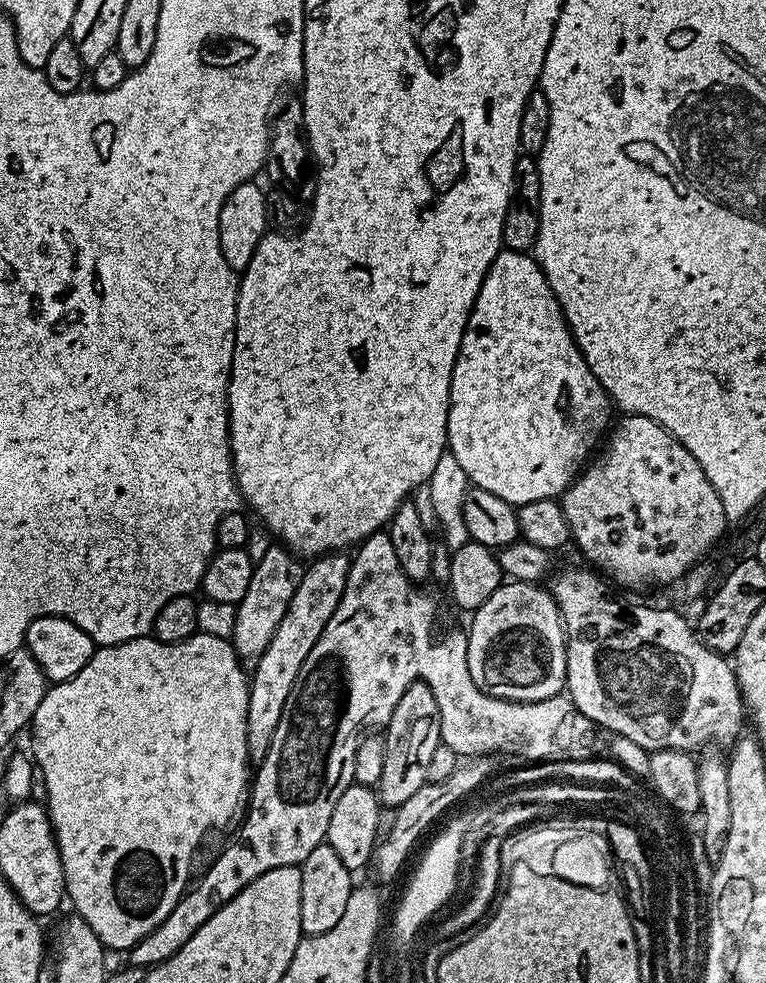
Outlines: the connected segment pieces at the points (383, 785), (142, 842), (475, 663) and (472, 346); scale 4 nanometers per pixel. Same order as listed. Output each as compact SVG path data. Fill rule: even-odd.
M412 683L398 700L390 722L384 728L386 746L382 778L376 793L383 807L400 807L428 782L431 755L441 745L441 715L433 691L425 683Z
M197 630L190 638L186 638L177 644L164 644L161 640L157 640L155 636L149 634L147 636L139 636L130 642L122 642L114 646L106 646L105 648L97 647L92 653L90 662L86 662L86 666L82 666L82 670L78 670L78 674L74 674L74 678L62 680L53 683L51 687L45 691L42 702L38 702L38 710L34 710L32 715L32 723L30 725L30 733L32 732L32 752L31 759L34 761L35 767L38 769L38 776L44 779L44 796L46 807L48 809L48 821L52 824L52 832L56 836L56 845L60 851L62 858L62 870L64 871L64 890L67 899L72 900L75 915L82 917L83 920L94 930L94 934L98 934L98 938L104 943L105 948L118 948L127 950L135 946L142 938L146 938L146 934L150 934L150 930L154 930L154 926L158 926L158 922L166 919L166 914L170 914L170 910L174 910L174 906L178 906L178 902L184 897L184 893L190 887L190 879L188 875L192 872L192 859L196 856L196 851L200 848L200 843L207 838L208 832L212 832L215 828L228 828L237 823L238 817L245 811L246 801L250 796L250 768L248 772L248 763L250 757L248 755L248 747L246 746L246 706L248 705L248 682L249 677L246 675L245 669L240 663L240 659L236 656L236 651L232 648L231 640L223 640L222 638L214 638L214 634L206 634Z
M504 582L501 583L500 588L498 590L494 590L494 594L490 594L490 598L486 598L486 602L482 602L482 606L476 609L475 612L471 613L470 620L472 620L472 629L467 629L466 635L468 638L468 673L470 674L470 678L473 682L477 684L477 686L482 689L488 696L495 696L498 700L521 700L522 702L538 702L539 700L545 700L546 698L550 698L551 696L561 695L565 691L566 688L566 642L564 641L564 623L562 622L562 618L560 617L560 607L554 602L554 598L552 597L551 591L545 590L544 592L540 589L541 585L539 583L534 584L525 584L523 582Z
M502 250L494 258L478 290L478 298L474 302L472 313L469 314L466 322L466 330L462 334L458 358L452 367L450 402L448 403L447 451L458 460L462 470L475 487L490 490L490 494L502 498L508 504L519 506L526 502L554 500L564 495L564 491L571 486L572 481L580 475L582 469L589 463L590 457L597 451L602 437L609 431L610 421L613 419L612 412L614 413L614 405L609 400L604 387L598 382L598 378L594 378L590 366L586 366L586 358L582 358L578 350L576 339L572 337L572 332L568 329L568 323L562 314L558 298L554 298L540 265L528 252Z

